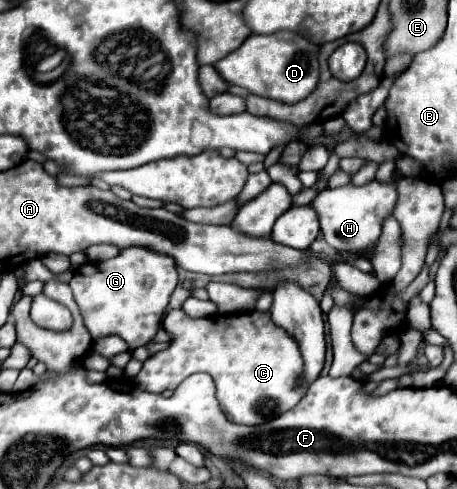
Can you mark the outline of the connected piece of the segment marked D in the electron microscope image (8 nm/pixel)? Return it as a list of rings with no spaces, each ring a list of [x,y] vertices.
[[[275,32],[275,34],[253,34],[245,40],[241,48],[231,52],[227,58],[215,64],[217,72],[229,80],[229,84],[243,86],[257,96],[279,100],[279,102],[299,102],[313,88],[317,88],[319,80],[319,60],[317,60],[319,46],[297,36],[297,32]]]

